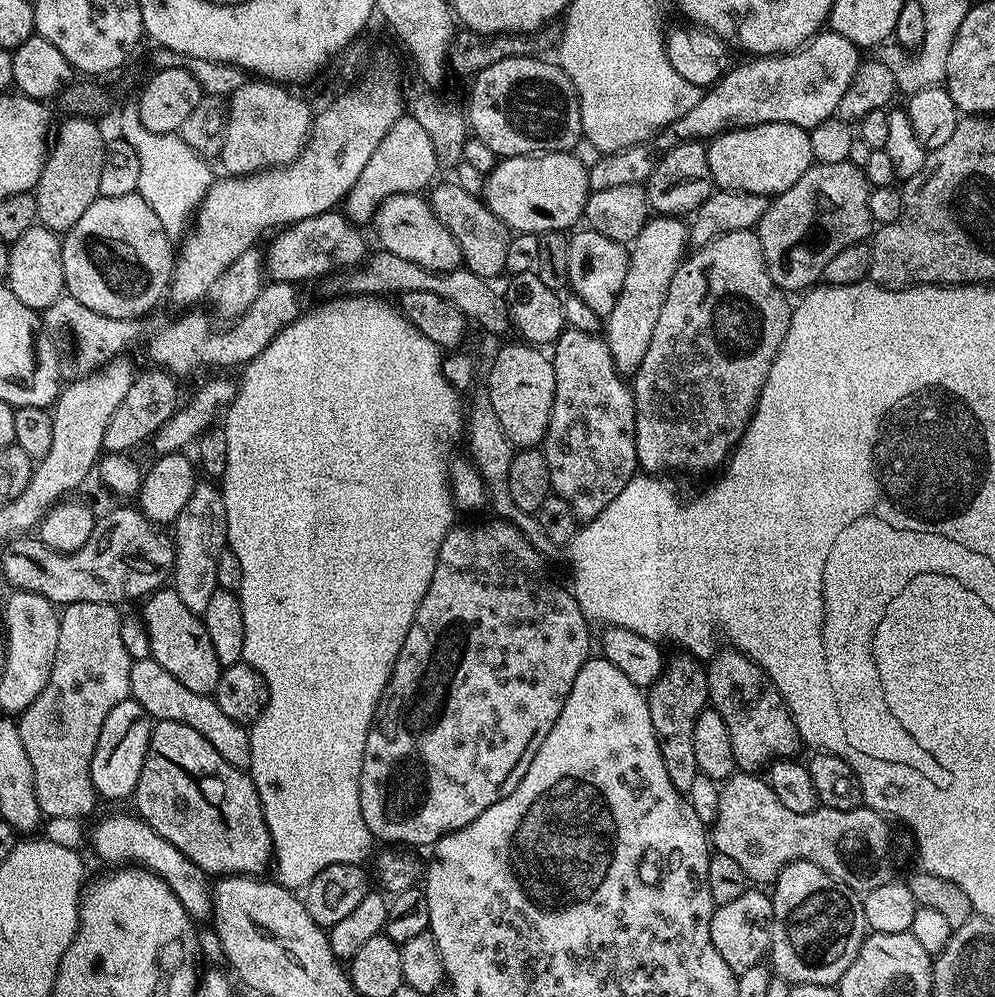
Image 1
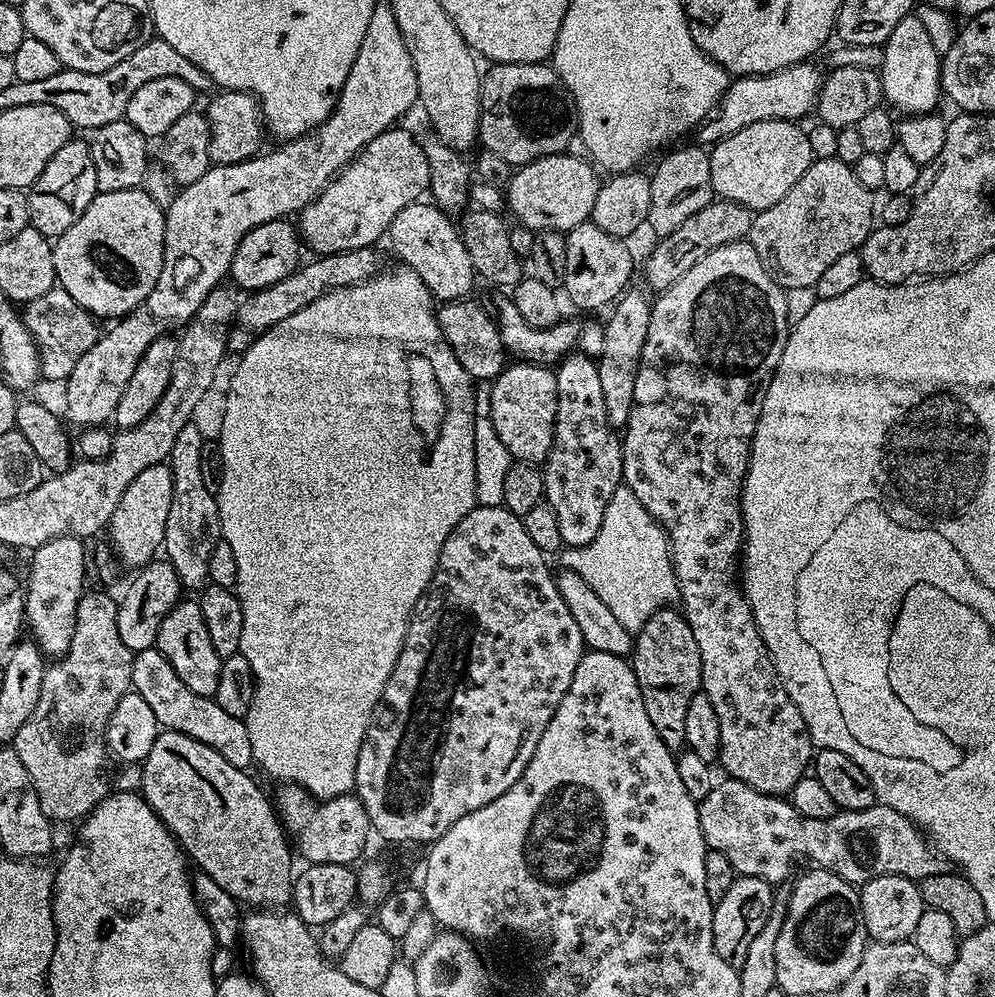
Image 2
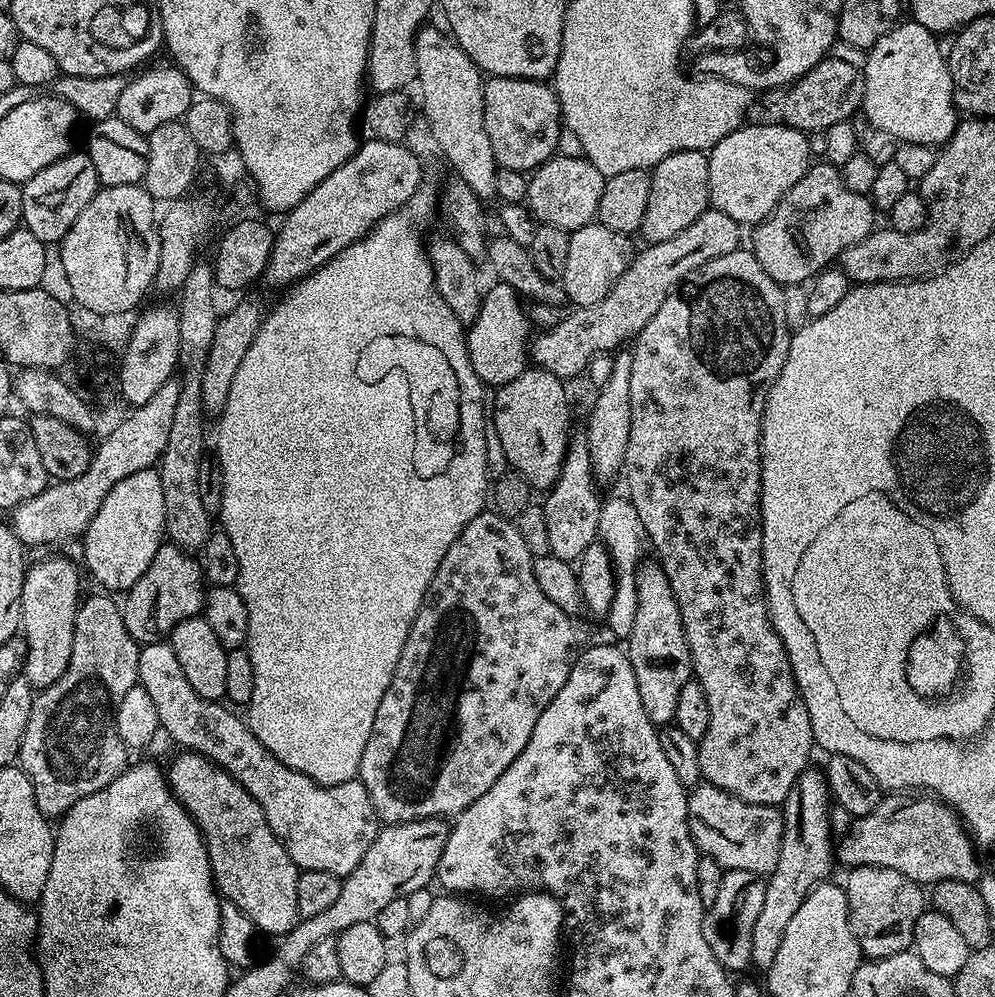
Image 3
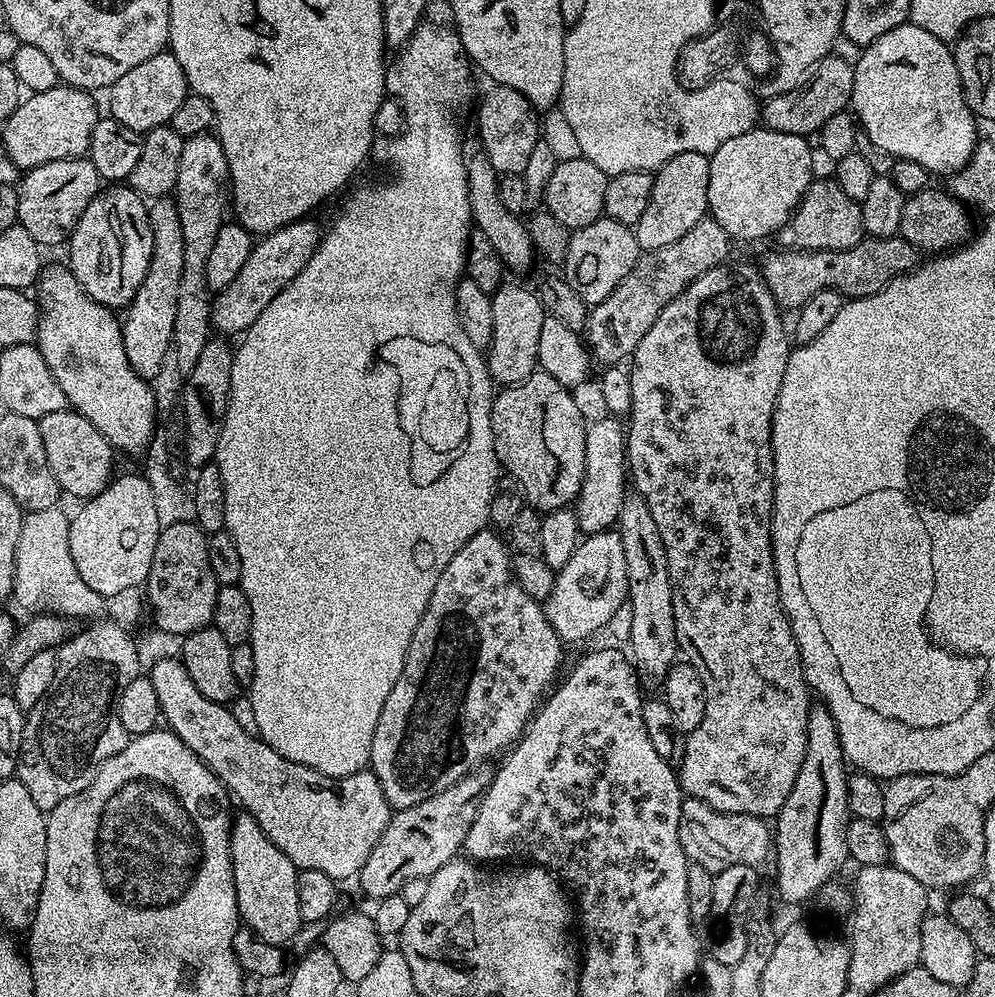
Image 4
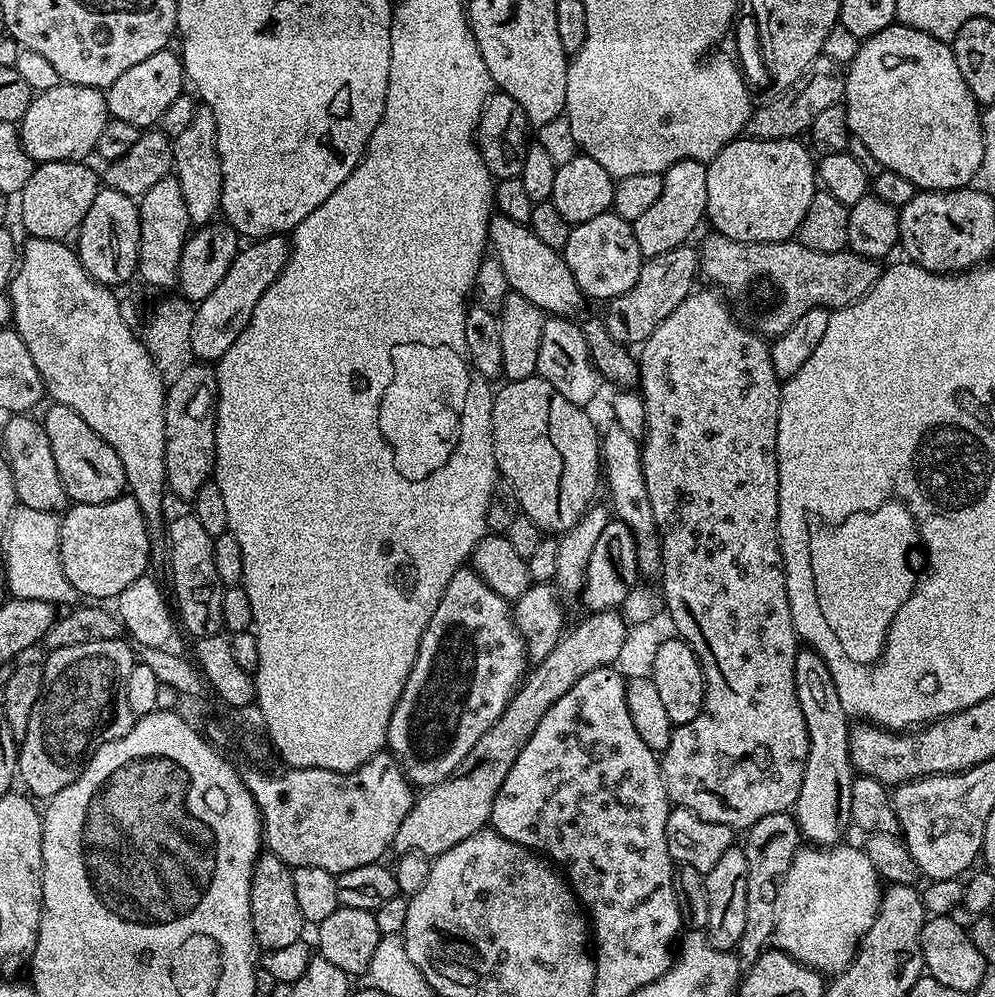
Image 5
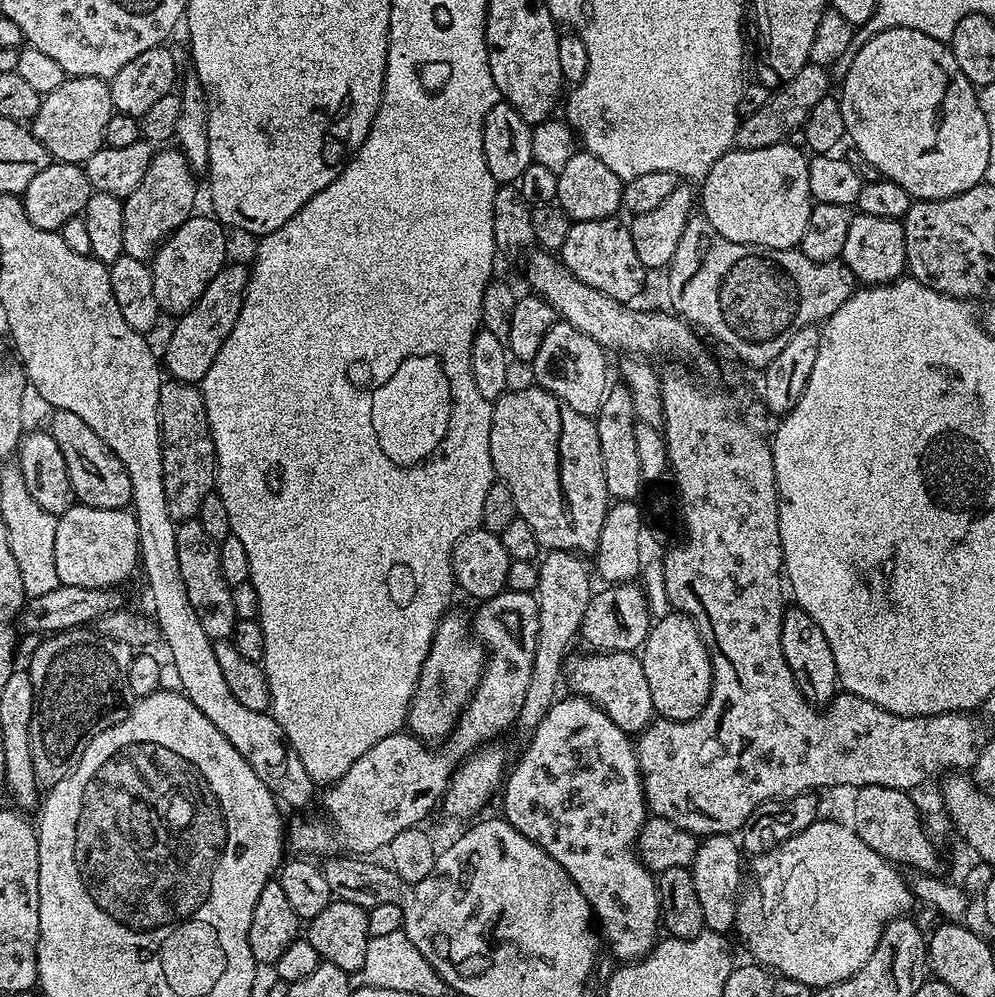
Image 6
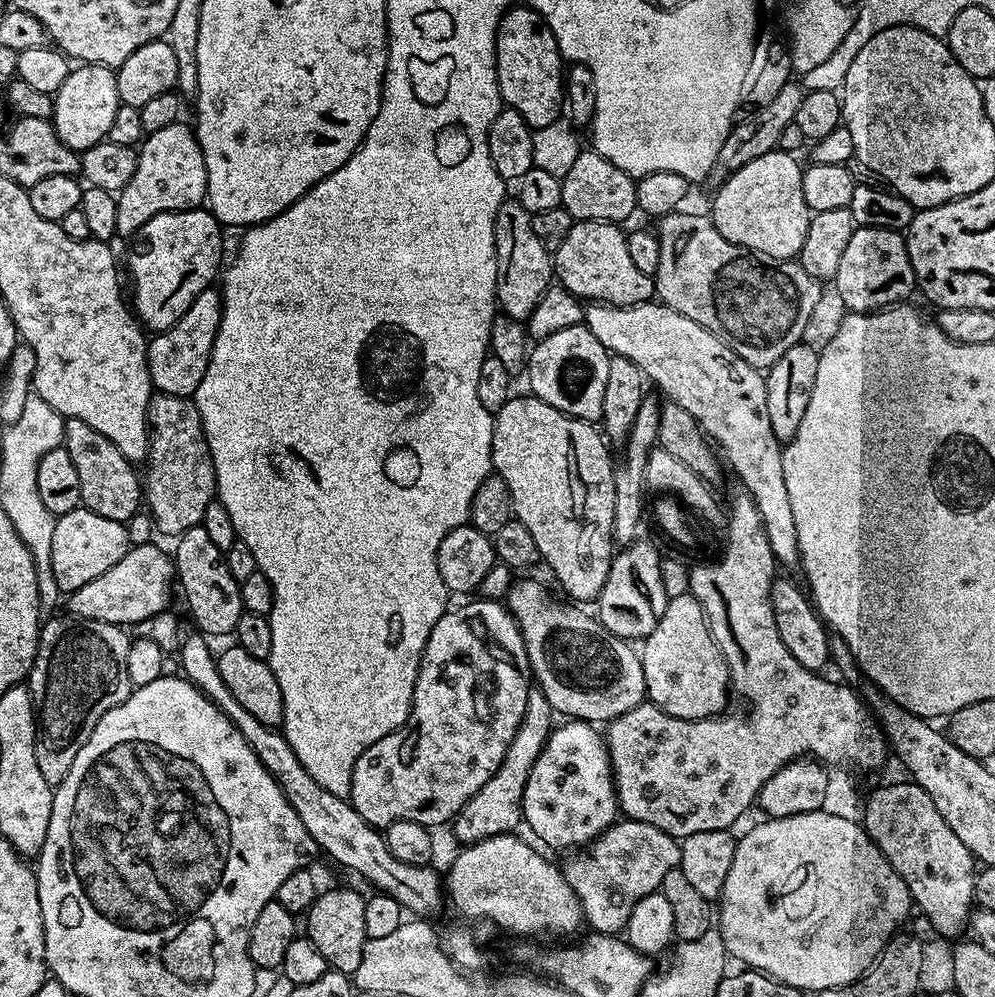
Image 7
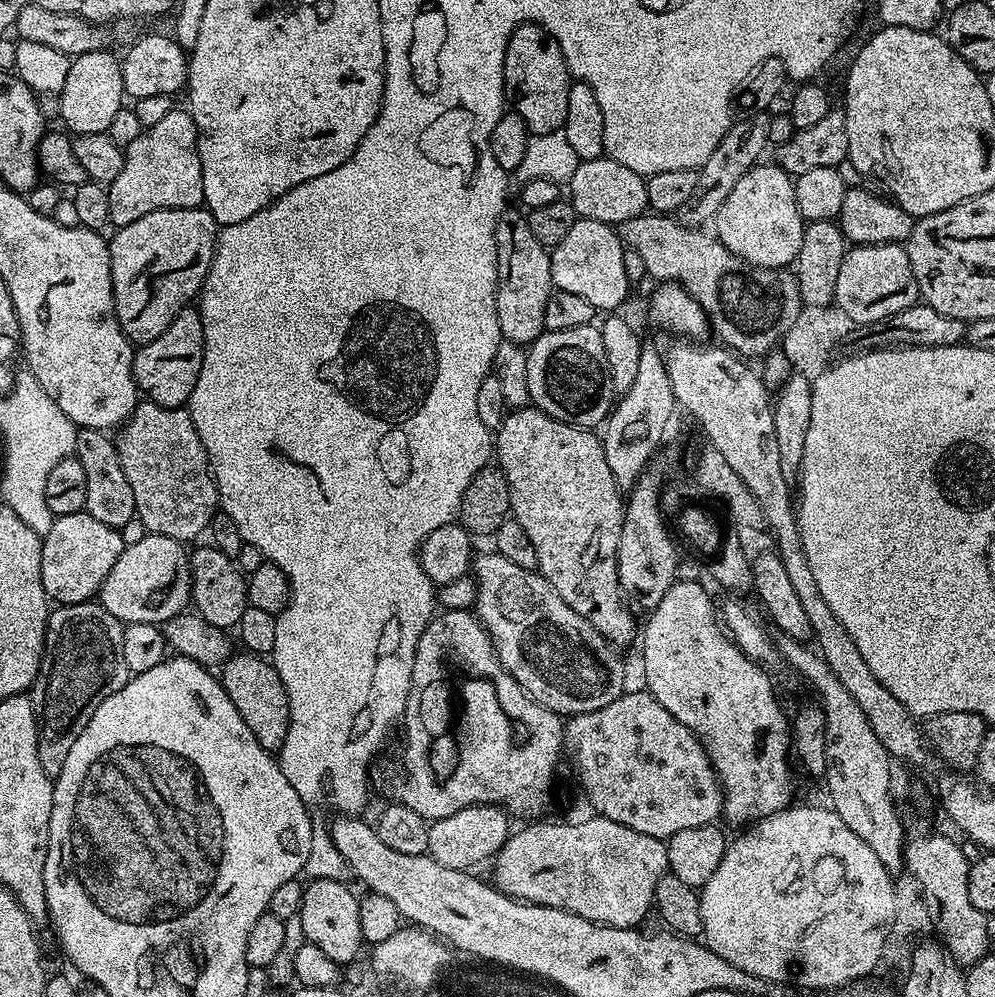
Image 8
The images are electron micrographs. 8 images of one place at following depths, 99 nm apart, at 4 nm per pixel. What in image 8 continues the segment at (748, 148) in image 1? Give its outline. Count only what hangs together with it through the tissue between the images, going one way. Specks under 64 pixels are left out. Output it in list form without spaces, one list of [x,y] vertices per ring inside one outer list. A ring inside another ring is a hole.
[[[761,162],[742,174],[734,190],[730,190],[726,202],[722,202],[722,210],[716,215],[714,232],[729,250],[749,264],[784,270],[795,261],[802,246],[805,223],[798,210],[793,177],[775,162]]]

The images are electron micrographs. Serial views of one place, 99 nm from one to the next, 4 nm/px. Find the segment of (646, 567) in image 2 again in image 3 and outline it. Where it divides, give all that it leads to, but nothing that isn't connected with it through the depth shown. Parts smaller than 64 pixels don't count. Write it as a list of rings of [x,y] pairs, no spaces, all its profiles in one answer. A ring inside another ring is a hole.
[[[620,494],[620,496],[612,496],[609,500],[607,497],[601,503],[600,530],[598,536],[604,547],[608,549],[608,553],[612,555],[612,567],[615,568],[617,574],[614,602],[608,611],[606,623],[608,623],[608,628],[614,635],[620,636],[620,638],[626,638],[634,626],[634,610],[638,606],[635,575],[636,569],[642,563],[640,551],[646,548],[644,527],[641,526],[638,514],[634,510],[632,501],[628,499],[627,495]]]

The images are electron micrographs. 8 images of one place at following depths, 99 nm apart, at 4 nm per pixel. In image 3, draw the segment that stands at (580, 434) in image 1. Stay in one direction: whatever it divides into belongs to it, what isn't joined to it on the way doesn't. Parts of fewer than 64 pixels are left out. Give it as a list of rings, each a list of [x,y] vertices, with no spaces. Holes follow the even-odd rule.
[[[573,435],[568,441],[564,465],[558,478],[547,489],[542,507],[546,514],[546,531],[550,533],[550,555],[569,562],[579,561],[584,552],[597,543],[600,530],[602,496],[596,493],[598,481],[592,473],[588,441],[583,435]]]

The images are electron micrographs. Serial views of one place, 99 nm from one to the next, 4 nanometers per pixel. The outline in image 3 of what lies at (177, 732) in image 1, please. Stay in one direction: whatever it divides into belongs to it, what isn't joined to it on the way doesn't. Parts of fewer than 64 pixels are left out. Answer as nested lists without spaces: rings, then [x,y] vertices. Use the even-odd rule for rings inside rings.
[[[180,750],[177,753],[172,765],[167,765],[166,768],[168,787],[180,799],[180,804],[192,816],[192,821],[204,835],[217,892],[224,900],[234,902],[234,906],[238,906],[238,910],[242,910],[242,914],[246,914],[246,918],[250,918],[250,922],[254,922],[254,926],[261,933],[269,932],[272,938],[284,936],[301,920],[298,910],[298,878],[301,869],[297,868],[290,858],[274,830],[270,830],[266,814],[262,814],[262,806],[254,802],[251,794],[225,768],[219,768],[197,752]]]

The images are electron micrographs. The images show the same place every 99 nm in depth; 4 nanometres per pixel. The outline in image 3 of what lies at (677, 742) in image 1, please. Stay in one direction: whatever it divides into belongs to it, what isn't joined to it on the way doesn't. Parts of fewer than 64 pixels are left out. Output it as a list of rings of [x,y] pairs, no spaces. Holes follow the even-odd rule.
[[[645,559],[636,569],[635,578],[638,606],[634,610],[634,626],[626,637],[628,661],[634,666],[634,682],[638,682],[646,718],[650,718],[653,726],[668,726],[676,719],[682,686],[694,676],[690,646],[686,642],[682,614],[678,614],[678,602],[674,602],[674,590],[670,590],[664,569],[655,559]]]

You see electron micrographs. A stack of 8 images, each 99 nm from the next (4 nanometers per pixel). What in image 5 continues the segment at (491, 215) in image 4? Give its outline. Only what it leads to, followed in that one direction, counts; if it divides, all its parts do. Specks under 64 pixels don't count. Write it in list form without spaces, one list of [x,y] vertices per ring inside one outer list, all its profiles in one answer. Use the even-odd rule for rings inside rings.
[[[493,215],[488,221],[488,243],[491,251],[496,251],[493,252],[494,258],[502,270],[506,270],[509,289],[522,294],[522,298],[530,298],[530,302],[546,314],[572,318],[586,303],[586,297],[578,282],[574,282],[574,274],[570,274],[570,266],[566,266],[563,255],[539,240],[538,234],[534,234],[527,224],[514,222],[508,216]]]

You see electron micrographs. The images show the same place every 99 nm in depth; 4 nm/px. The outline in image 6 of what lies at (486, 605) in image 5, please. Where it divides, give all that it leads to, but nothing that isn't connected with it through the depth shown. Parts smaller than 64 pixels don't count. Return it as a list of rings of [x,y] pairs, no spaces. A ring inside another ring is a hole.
[[[449,611],[440,620],[438,630],[432,639],[426,662],[420,671],[412,701],[408,707],[406,728],[421,742],[443,742],[456,728],[464,708],[472,700],[480,677],[484,675],[486,652],[474,639],[470,631],[470,620]]]

